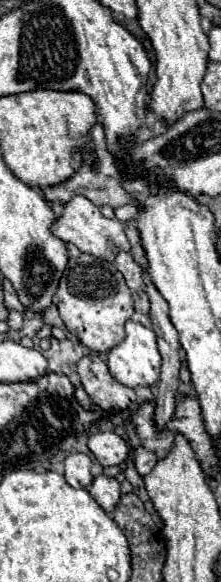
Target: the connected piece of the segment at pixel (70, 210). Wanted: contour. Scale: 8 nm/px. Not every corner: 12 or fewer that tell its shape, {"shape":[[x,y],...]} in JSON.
{"shape":[[85,196],[63,208],[51,230],[81,252],[111,262],[129,252],[125,224]]}

